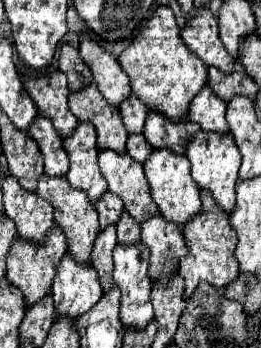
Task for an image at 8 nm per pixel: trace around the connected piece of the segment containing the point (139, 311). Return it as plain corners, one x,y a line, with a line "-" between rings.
142,242
136,244
118,244
114,248
114,282
122,290
122,306
120,306
120,320
124,326
134,326
142,328
154,318
152,302
150,302
150,290
152,290
152,280
148,276
148,258
150,250

